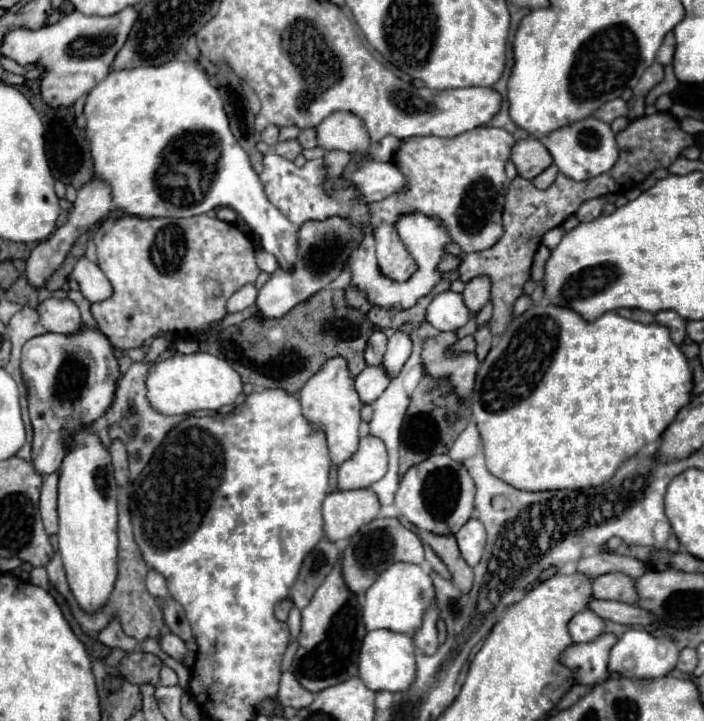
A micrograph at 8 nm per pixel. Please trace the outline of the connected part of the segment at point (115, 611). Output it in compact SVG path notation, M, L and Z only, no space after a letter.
M120 502L120 520L118 520L118 536L120 536L120 546L118 546L118 580L116 580L116 586L114 586L114 592L108 600L108 604L102 608L102 612L98 614L86 614L72 598L70 594L70 588L66 584L66 574L64 574L64 568L62 568L62 558L58 554L54 554L54 558L48 562L46 570L48 570L48 576L50 576L50 584L70 602L72 606L72 612L74 612L74 618L76 622L82 626L84 632L100 632L112 616L116 616L122 624L122 630L136 638L138 642L146 640L146 638L158 638L162 626L164 626L164 620L162 620L162 610L160 606L156 604L154 596L148 594L146 590L146 574L148 574L148 566L142 558L142 552L138 548L138 544L134 542L134 536L132 536L132 524L130 524L130 512L128 512L128 504L126 502Z

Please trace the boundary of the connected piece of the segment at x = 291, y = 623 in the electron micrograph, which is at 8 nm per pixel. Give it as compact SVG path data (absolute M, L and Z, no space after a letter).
M296 606L290 610L290 616L288 616L286 624L288 624L288 628L290 628L290 636L292 636L292 640L296 640L298 634L300 634L300 610L298 610Z

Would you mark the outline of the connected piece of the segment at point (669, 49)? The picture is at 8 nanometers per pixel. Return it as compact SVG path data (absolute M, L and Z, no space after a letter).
M668 32L666 38L664 38L664 44L662 44L660 50L658 50L656 62L660 62L662 66L666 66L666 64L672 62L672 56L674 56L674 34Z

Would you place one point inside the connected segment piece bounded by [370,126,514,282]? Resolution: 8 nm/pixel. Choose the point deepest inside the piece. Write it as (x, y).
(443, 175)

